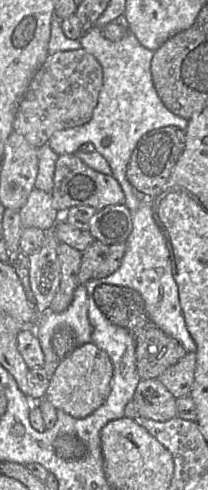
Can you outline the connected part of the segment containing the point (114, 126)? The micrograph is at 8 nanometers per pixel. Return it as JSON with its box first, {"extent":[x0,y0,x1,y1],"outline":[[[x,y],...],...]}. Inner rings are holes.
{"extent":[47,27,189,179],"outline":[[[92,27],[88,31],[83,32],[79,38],[82,49],[91,53],[98,60],[103,70],[103,85],[92,117],[84,125],[55,132],[47,143],[58,155],[75,154],[83,144],[92,143],[95,146],[96,152],[101,154],[110,165],[112,176],[117,179],[117,174],[122,173],[126,179],[126,168],[132,152],[138,141],[146,133],[166,126],[174,126],[186,131],[189,121],[169,111],[159,98],[151,75],[151,60],[154,51],[142,46],[132,33],[128,33],[117,41],[108,40],[102,35],[101,28]],[[104,140],[107,140],[108,143],[105,147],[103,146]]]}

